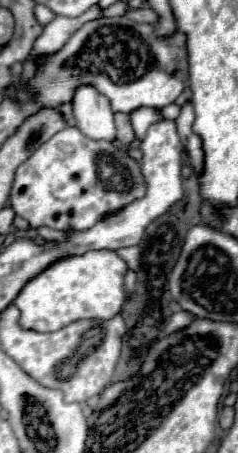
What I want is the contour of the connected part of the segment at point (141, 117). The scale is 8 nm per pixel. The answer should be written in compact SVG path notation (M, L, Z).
M140 107L134 113L130 113L130 121L138 139L146 137L146 129L154 125L154 121L162 121L162 119L164 115L158 109L148 109L148 107Z

